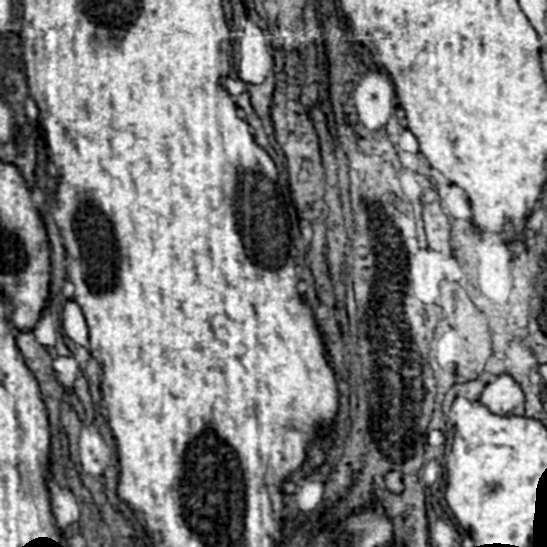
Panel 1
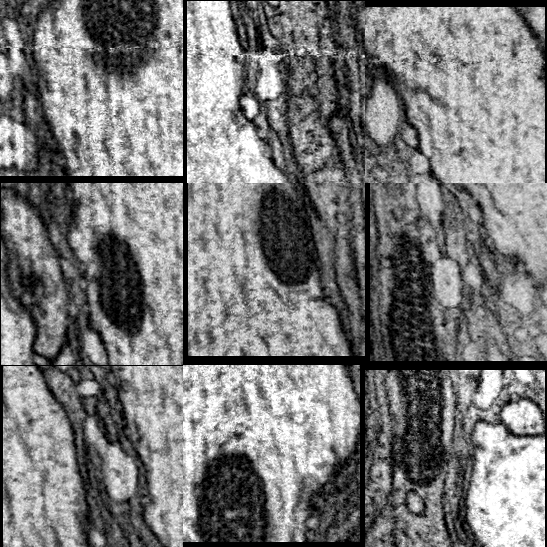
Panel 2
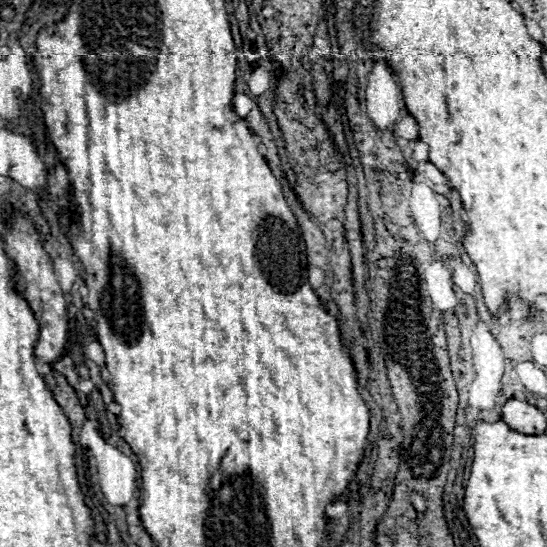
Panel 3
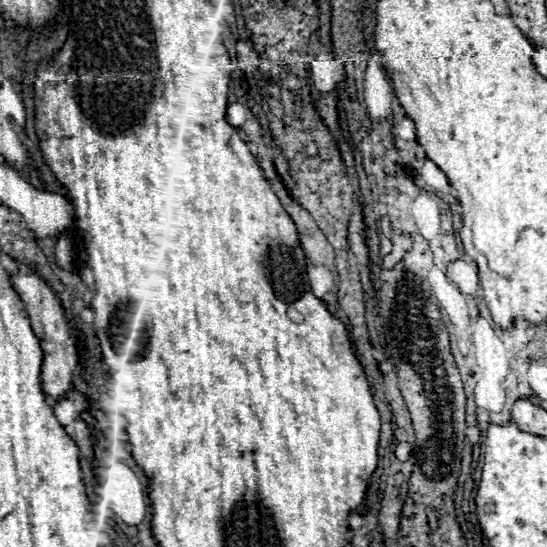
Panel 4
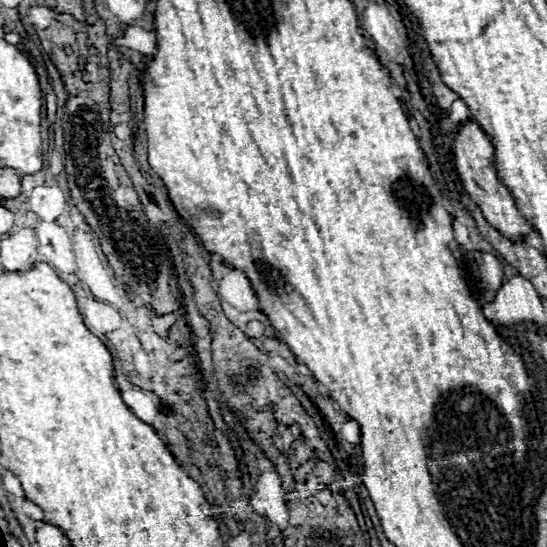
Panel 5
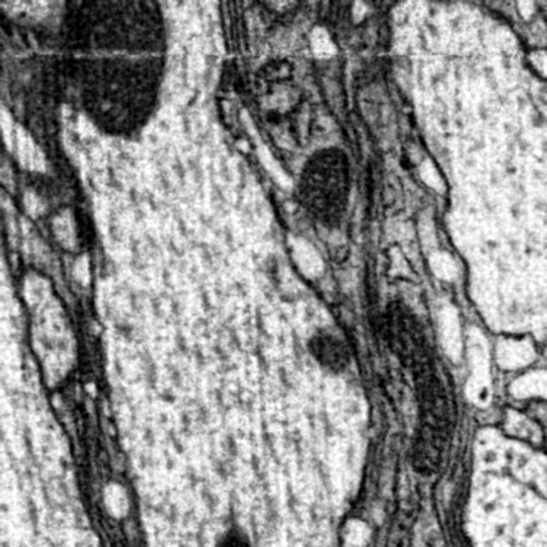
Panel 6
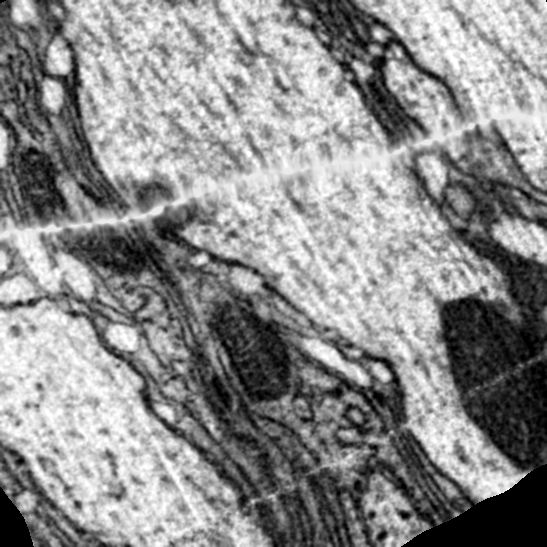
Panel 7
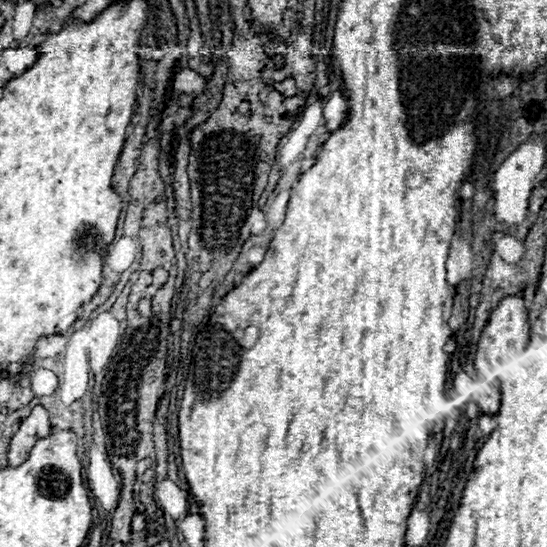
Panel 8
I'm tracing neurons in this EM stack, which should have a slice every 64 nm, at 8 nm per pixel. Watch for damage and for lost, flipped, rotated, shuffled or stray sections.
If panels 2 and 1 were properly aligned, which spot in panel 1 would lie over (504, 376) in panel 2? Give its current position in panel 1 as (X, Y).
(484, 359)

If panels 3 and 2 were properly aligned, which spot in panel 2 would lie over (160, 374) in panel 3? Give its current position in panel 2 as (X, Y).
(162, 375)

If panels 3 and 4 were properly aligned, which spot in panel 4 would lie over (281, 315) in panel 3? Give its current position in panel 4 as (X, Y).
(287, 323)

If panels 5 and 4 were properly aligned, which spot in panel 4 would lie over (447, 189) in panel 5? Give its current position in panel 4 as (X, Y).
(91, 343)

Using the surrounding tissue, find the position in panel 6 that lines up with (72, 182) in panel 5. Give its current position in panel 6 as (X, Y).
(451, 406)

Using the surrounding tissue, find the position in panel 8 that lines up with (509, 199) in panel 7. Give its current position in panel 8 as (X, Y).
(522, 205)

